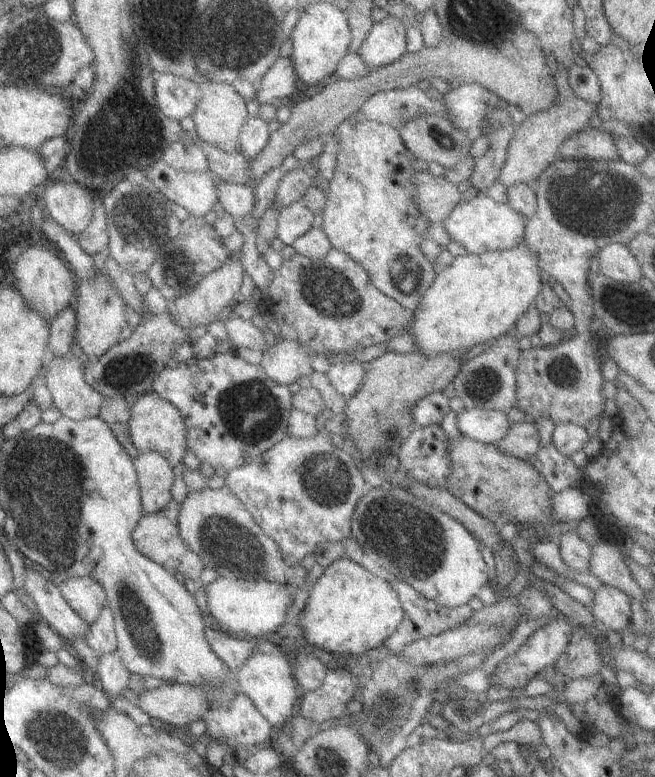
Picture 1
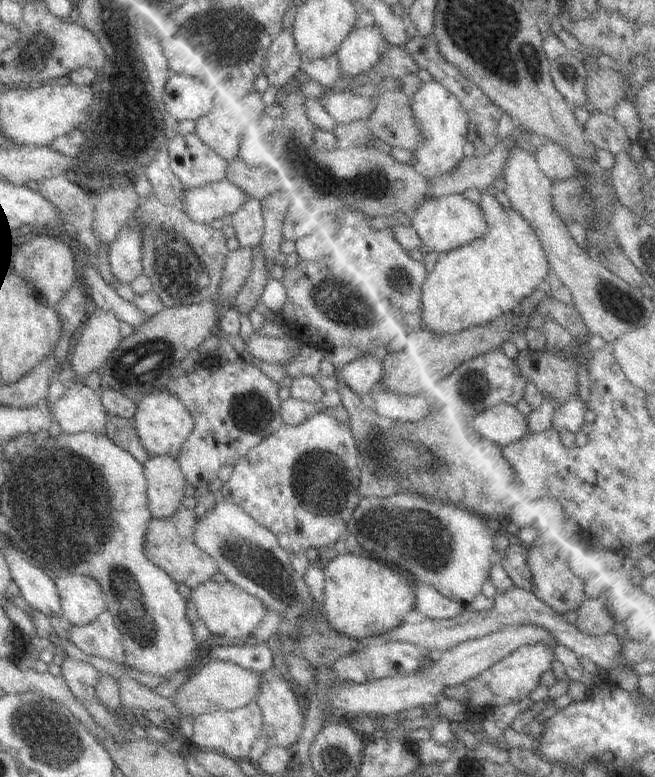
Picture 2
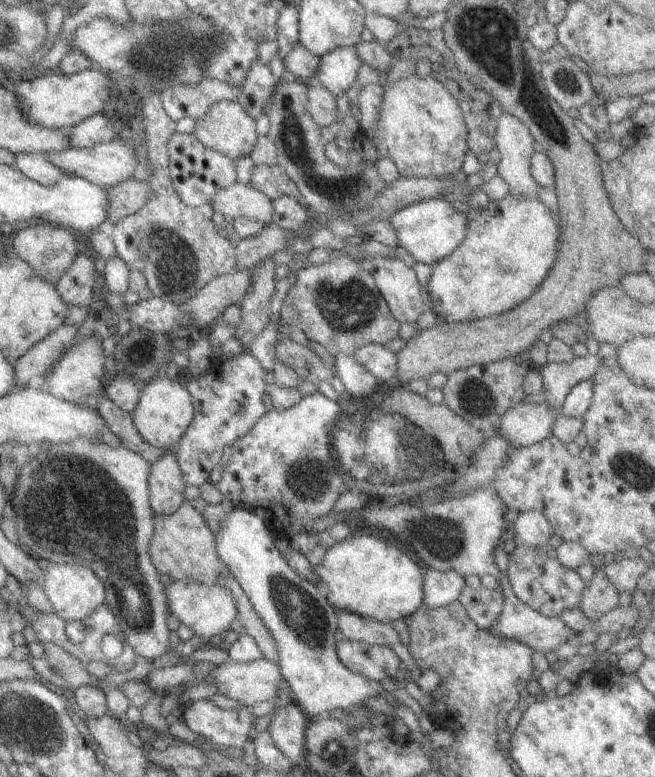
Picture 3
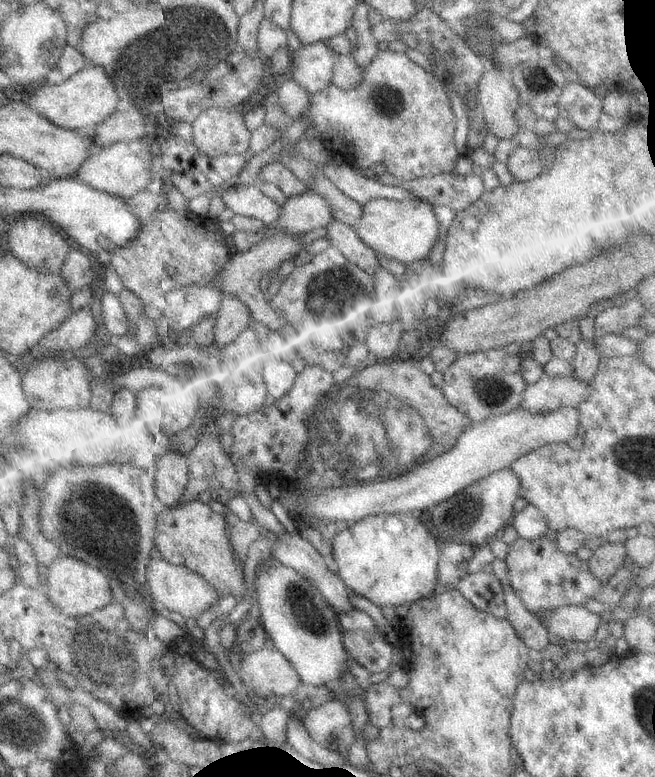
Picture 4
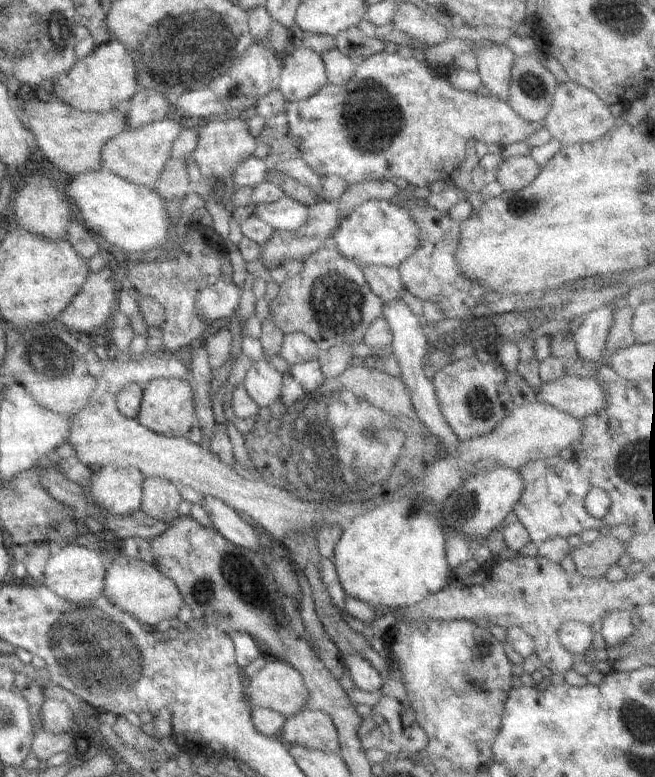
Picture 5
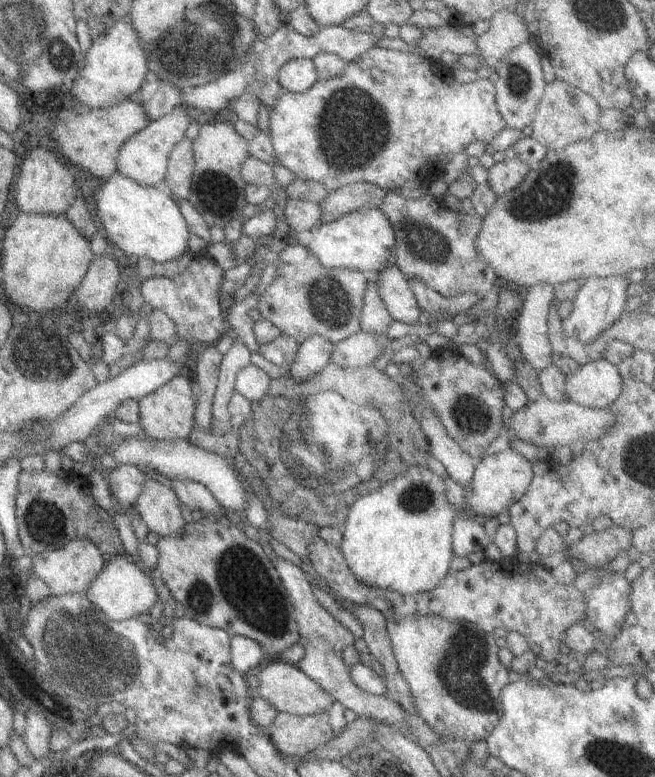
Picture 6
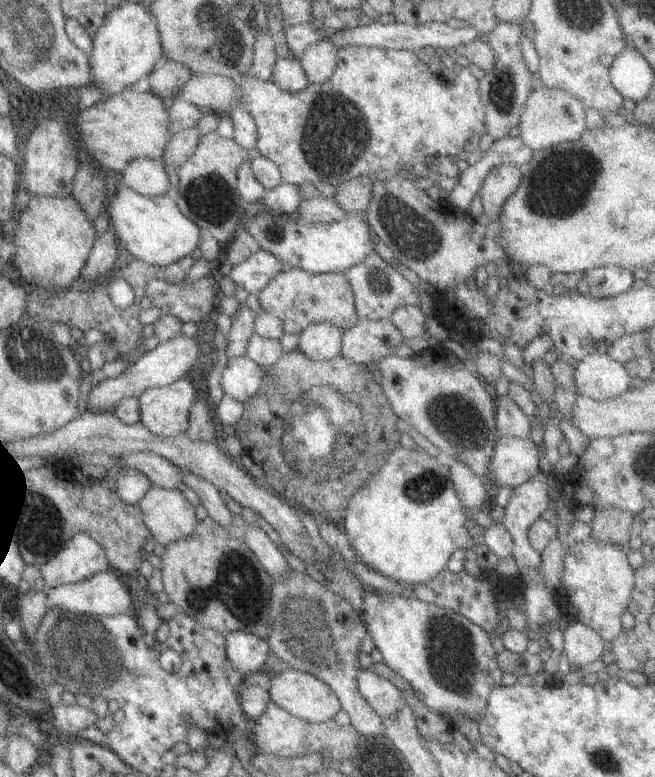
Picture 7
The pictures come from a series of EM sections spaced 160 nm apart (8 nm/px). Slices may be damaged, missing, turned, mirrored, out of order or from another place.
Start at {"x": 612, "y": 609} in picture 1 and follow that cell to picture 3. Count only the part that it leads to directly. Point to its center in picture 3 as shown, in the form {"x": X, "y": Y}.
{"x": 623, "y": 574}

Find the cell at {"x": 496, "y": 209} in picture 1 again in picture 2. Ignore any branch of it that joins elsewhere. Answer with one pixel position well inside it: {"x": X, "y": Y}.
{"x": 444, "y": 223}

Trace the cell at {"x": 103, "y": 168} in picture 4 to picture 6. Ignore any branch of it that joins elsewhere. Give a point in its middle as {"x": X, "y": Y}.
{"x": 143, "y": 158}

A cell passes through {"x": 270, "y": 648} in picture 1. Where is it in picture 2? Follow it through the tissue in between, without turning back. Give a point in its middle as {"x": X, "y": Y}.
{"x": 282, "y": 717}

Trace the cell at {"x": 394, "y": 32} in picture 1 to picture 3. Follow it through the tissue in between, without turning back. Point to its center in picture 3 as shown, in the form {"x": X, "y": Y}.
{"x": 337, "y": 71}

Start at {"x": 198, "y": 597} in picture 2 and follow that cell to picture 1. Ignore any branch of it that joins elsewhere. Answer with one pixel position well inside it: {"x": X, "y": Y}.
{"x": 240, "y": 607}

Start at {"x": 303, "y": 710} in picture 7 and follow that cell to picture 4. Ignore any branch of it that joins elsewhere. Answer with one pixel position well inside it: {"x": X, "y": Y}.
{"x": 267, "y": 673}

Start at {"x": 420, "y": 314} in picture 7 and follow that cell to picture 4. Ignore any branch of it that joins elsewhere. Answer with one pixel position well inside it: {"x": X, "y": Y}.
{"x": 340, "y": 235}

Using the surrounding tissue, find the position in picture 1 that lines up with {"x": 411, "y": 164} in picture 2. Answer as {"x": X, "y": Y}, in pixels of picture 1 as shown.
{"x": 414, "y": 168}

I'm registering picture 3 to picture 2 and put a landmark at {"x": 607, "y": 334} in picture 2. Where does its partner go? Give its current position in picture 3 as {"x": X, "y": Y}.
{"x": 610, "y": 338}

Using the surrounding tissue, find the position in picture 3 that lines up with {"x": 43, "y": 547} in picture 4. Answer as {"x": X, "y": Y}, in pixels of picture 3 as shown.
{"x": 37, "y": 541}

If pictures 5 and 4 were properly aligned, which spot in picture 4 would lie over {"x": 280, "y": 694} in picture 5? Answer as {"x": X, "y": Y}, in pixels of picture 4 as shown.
{"x": 286, "y": 683}

